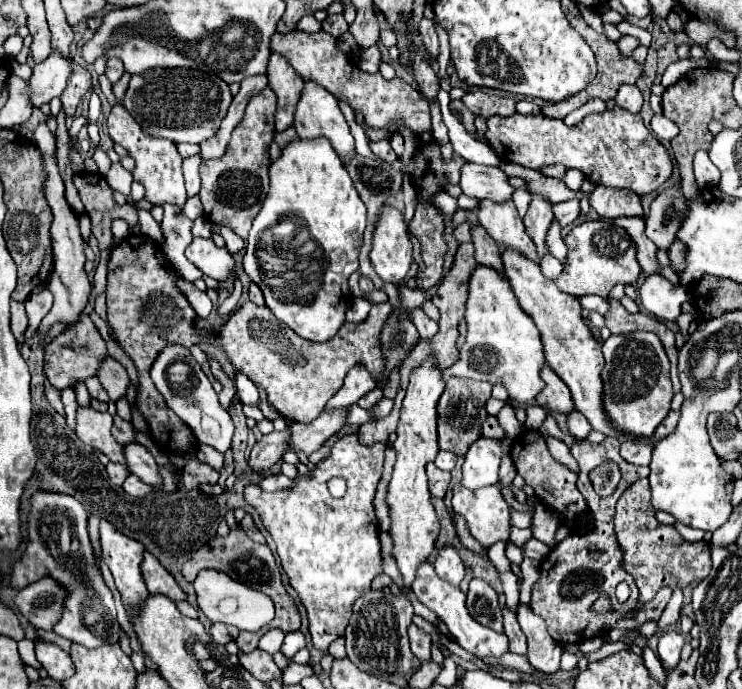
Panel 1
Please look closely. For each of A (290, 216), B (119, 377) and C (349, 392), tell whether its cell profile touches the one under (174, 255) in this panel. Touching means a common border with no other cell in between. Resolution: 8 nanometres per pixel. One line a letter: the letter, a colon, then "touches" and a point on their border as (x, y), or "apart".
A: apart
B: apart
C: apart

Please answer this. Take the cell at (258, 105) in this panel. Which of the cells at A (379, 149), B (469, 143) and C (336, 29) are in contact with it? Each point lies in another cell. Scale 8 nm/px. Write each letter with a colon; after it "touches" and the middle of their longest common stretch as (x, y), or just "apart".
A: apart
B: apart
C: apart

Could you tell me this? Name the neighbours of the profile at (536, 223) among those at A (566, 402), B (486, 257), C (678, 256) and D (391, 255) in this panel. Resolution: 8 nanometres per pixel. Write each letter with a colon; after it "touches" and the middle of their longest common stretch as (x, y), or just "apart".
A: apart
B: apart
C: apart
D: apart

